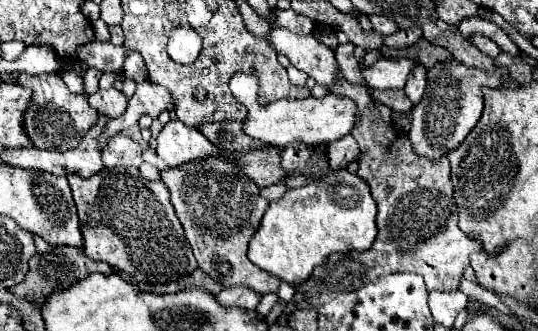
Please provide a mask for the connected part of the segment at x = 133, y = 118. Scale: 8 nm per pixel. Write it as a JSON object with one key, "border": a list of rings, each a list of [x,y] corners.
{"border":[[[144,82],[144,84],[138,84],[136,86],[136,94],[130,98],[128,102],[128,110],[126,114],[122,114],[122,118],[116,118],[116,120],[110,120],[108,126],[102,130],[100,134],[100,140],[98,140],[98,146],[100,150],[106,146],[108,138],[110,136],[116,136],[118,132],[122,130],[128,130],[132,128],[134,124],[138,124],[140,116],[150,116],[150,118],[158,118],[162,112],[172,112],[174,110],[174,102],[170,98],[170,92],[164,90],[162,86],[158,84],[152,84],[152,82]]]}

